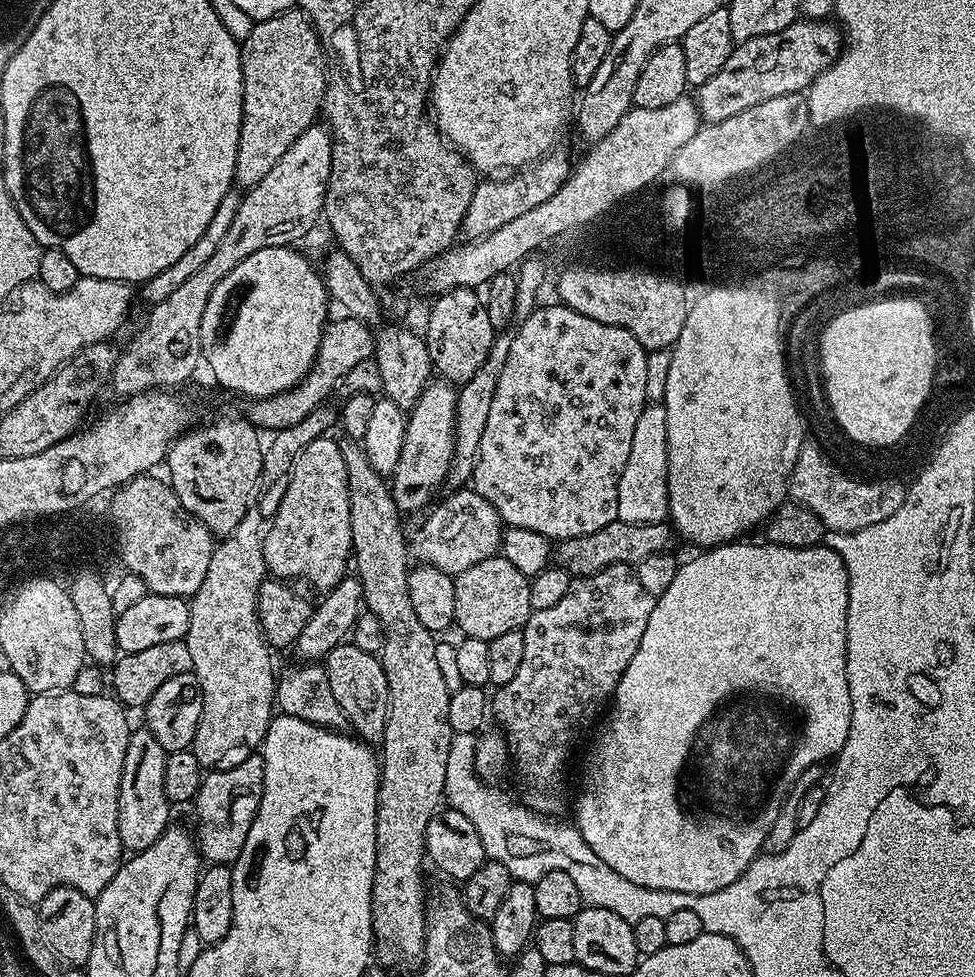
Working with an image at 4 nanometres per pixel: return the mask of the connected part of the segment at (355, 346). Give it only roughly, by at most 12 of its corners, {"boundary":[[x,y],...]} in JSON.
{"boundary":[[349,316],[325,325],[302,383],[251,401],[263,431],[298,424],[346,373],[375,353],[369,325]]}

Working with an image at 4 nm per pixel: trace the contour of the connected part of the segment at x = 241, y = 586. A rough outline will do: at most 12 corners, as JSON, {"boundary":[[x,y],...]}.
{"boundary":[[250,506],[190,597],[202,690],[190,751],[263,745],[277,673],[256,613],[266,516]]}

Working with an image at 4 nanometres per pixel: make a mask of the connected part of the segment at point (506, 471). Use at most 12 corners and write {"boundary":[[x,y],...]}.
{"boundary":[[553,302],[470,487],[559,542],[618,514],[648,352]]}

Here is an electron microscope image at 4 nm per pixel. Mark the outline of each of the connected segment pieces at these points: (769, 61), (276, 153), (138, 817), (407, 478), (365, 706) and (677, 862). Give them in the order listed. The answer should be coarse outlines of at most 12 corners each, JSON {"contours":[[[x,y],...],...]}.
{"contours":[[[798,18],[736,44],[695,89],[701,121],[803,93],[841,54],[841,29]],[[296,6],[240,44],[235,183],[317,123],[330,64]],[[133,731],[118,794],[118,838],[144,852],[170,826],[168,753]],[[426,385],[390,473],[404,514],[433,503],[452,466],[458,392]],[[353,642],[323,661],[351,731],[384,739],[388,683],[379,655]],[[833,548],[684,560],[588,756],[575,827],[680,886],[768,834],[676,808],[732,688],[846,640]]]}

